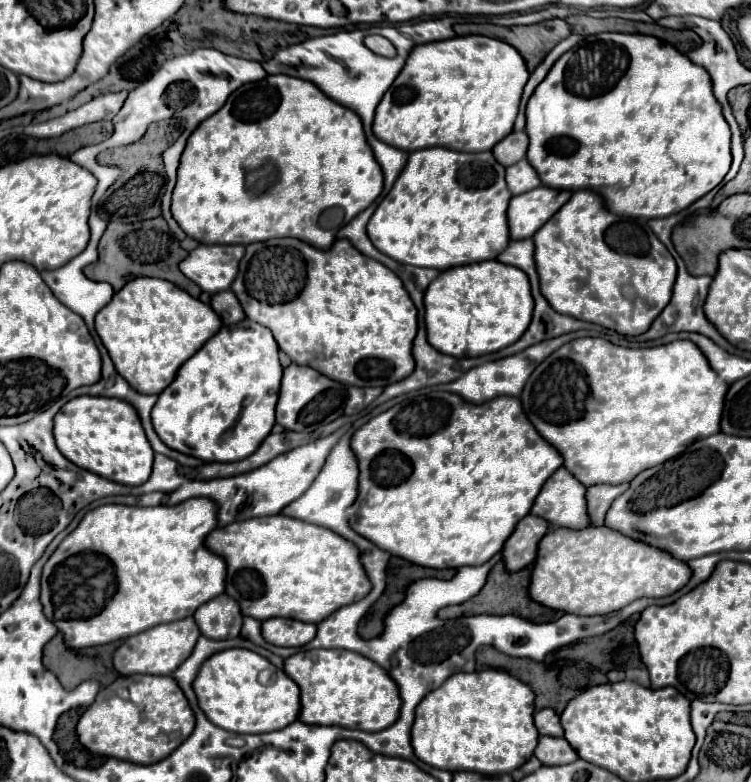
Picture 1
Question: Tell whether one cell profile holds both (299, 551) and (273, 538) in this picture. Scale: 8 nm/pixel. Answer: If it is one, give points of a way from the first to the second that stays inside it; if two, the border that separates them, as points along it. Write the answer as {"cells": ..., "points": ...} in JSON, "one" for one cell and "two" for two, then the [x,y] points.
{"cells":"one","points":[[284,541]]}

